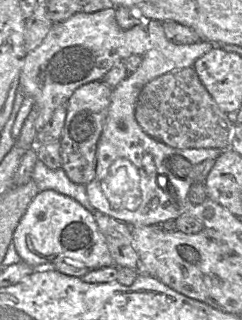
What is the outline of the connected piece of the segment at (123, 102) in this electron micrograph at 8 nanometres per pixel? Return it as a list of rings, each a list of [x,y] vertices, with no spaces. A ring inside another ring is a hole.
[[[145,20],[149,49],[141,64],[112,89],[111,103],[96,150],[96,174],[86,186],[90,204],[98,211],[130,226],[161,225],[175,221],[192,208],[188,199],[194,183],[188,176],[180,178],[167,166],[172,155],[181,155],[193,166],[207,159],[216,159],[223,150],[216,148],[170,147],[147,135],[135,119],[135,107],[142,88],[155,78],[174,70],[193,67],[195,61],[209,52],[215,44],[199,41],[194,44],[175,44],[169,41],[163,25]]]

